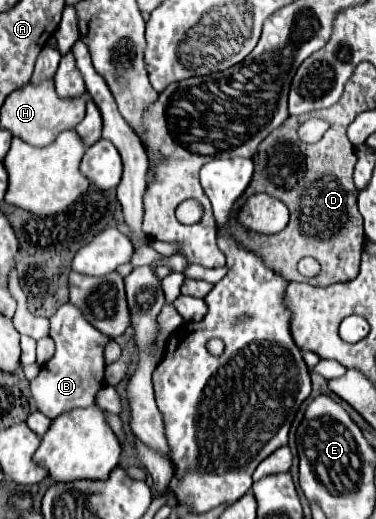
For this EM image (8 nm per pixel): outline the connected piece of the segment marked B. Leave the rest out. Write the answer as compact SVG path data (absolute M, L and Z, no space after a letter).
M70 302L60 306L58 312L49 320L49 335L56 342L56 352L42 366L40 374L30 380L30 392L36 402L36 408L44 416L54 420L66 410L94 404L96 394L104 386L104 372L106 372L104 348L108 344L108 336L100 334L100 330L96 330L84 318L84 314L80 314L80 308L72 306Z

